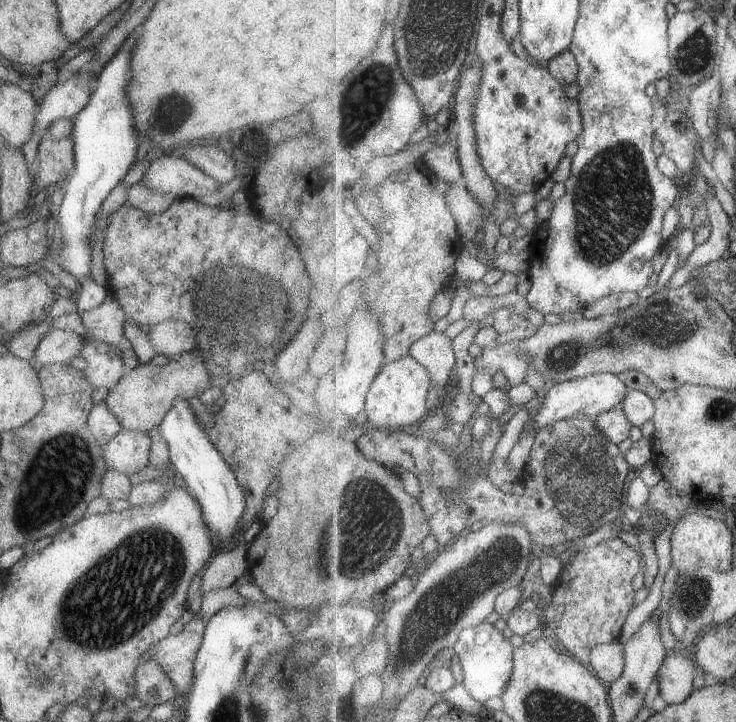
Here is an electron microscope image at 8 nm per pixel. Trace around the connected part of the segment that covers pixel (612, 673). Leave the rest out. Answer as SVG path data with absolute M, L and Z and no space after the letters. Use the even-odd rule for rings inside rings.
M621 642L601 644L591 652L588 667L607 685L617 682L626 668L626 649Z

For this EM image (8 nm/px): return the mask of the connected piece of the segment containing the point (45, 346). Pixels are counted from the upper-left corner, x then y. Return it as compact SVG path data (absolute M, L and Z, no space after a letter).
M52 329L39 338L37 348L33 350L33 359L41 365L66 364L71 358L79 357L83 348L83 338L80 335L65 330Z

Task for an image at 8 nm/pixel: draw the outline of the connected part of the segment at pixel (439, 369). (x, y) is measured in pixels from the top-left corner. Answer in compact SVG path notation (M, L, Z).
M432 331L409 350L409 356L415 358L421 366L427 368L434 389L439 389L439 395L450 386L453 374L456 372L456 356L451 338L441 332Z

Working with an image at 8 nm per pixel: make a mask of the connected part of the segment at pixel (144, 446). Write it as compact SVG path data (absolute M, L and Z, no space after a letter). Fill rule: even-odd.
M122 429L102 446L101 454L106 470L115 470L129 477L147 467L149 448L148 434Z

